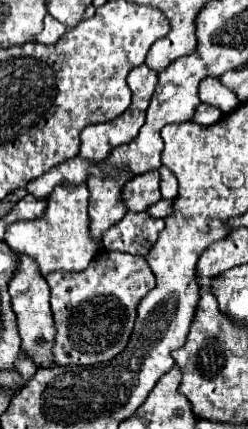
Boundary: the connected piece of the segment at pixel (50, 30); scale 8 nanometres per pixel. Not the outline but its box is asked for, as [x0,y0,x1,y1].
[36,16,66,44]

